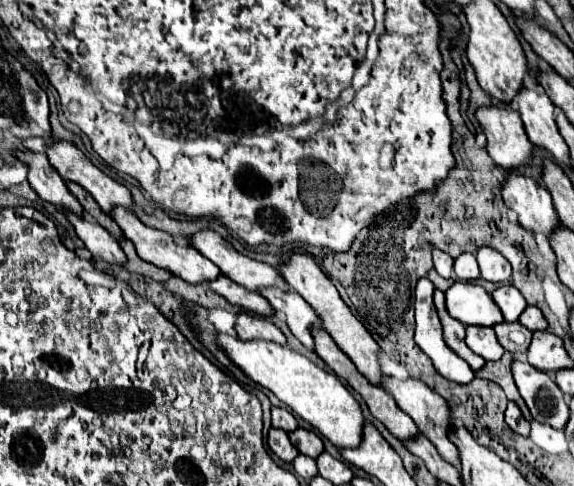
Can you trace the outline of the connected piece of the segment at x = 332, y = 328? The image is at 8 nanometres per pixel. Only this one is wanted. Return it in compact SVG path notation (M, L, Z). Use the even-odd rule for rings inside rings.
M292 254L292 258L280 266L280 274L284 276L284 280L316 310L316 314L322 318L322 328L334 338L334 342L340 346L342 352L346 352L350 356L350 360L358 366L358 370L374 384L374 386L382 386L382 378L384 372L380 368L380 352L382 348L376 344L376 340L372 338L372 334L366 330L366 326L352 314L352 310L344 304L344 300L340 298L336 286L330 282L330 278L320 270L320 266L314 262L312 256L306 254Z

